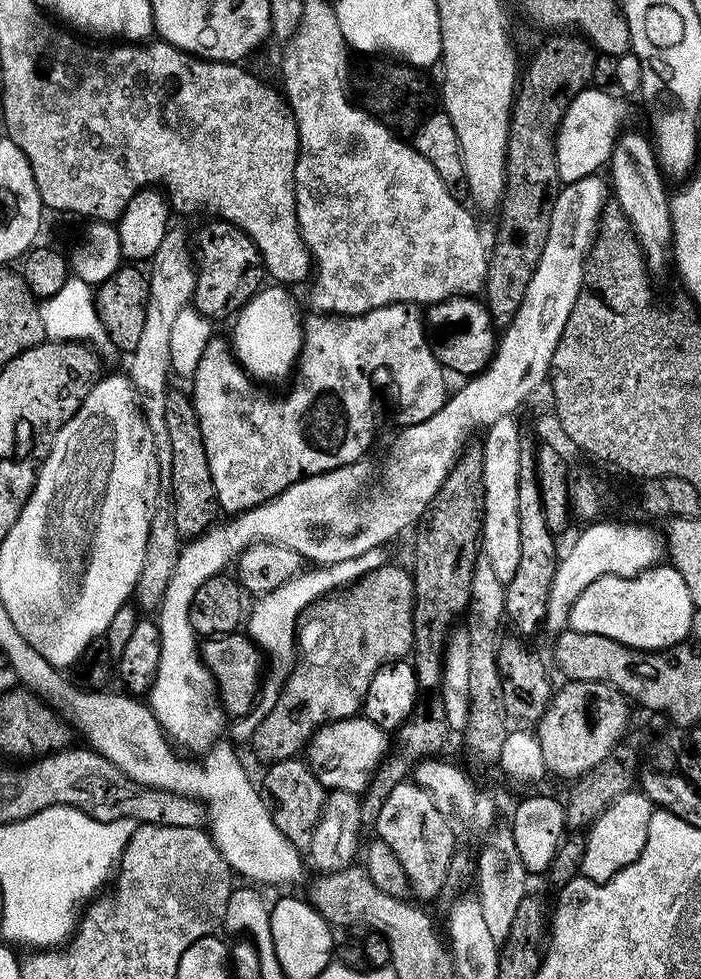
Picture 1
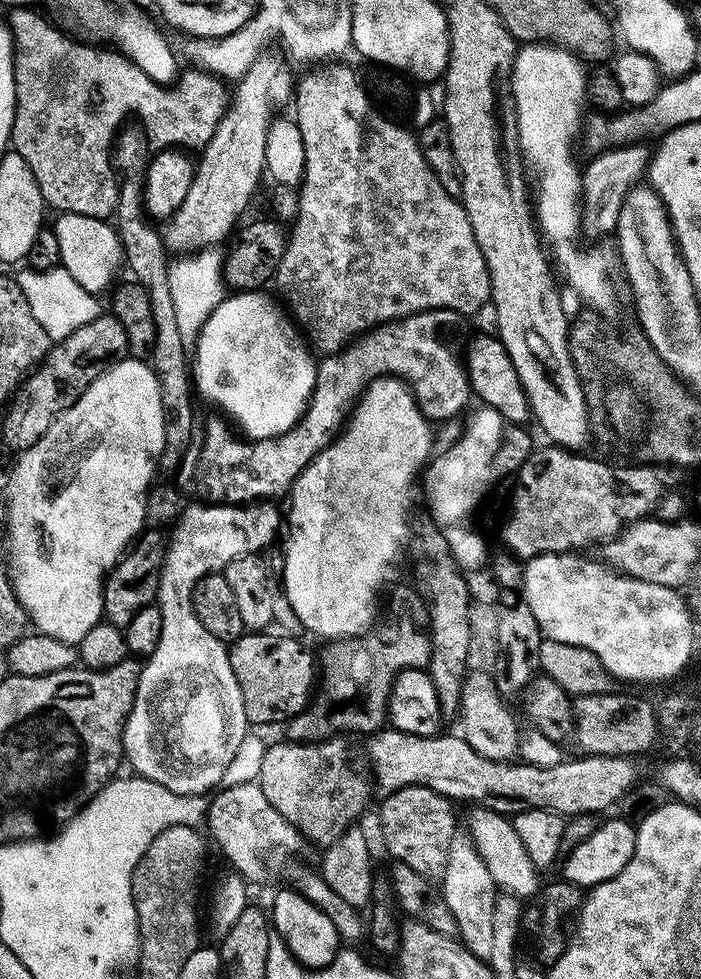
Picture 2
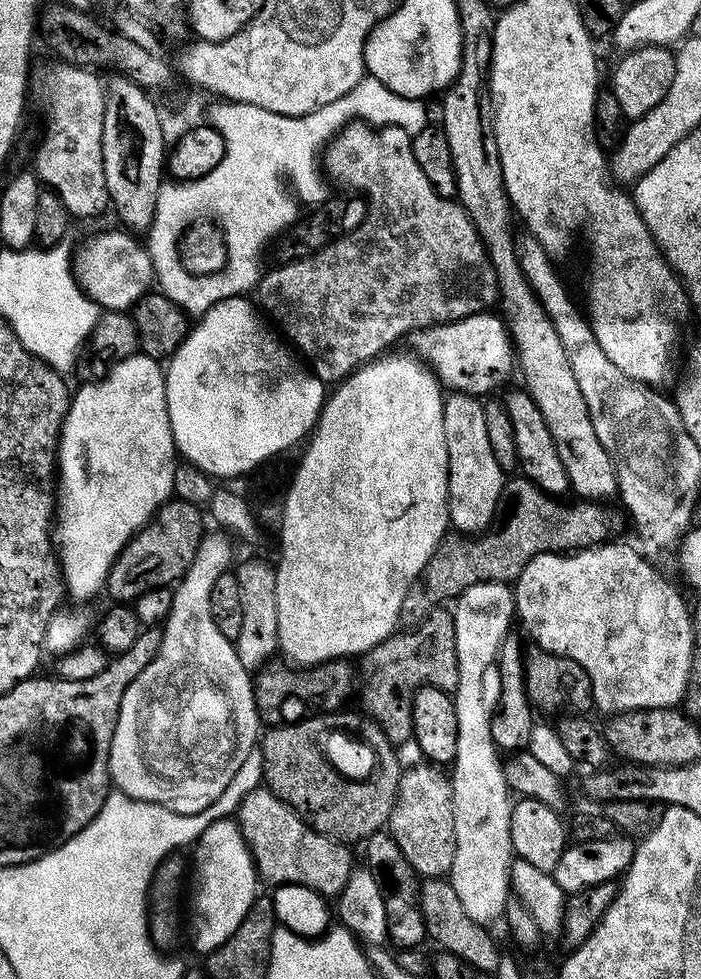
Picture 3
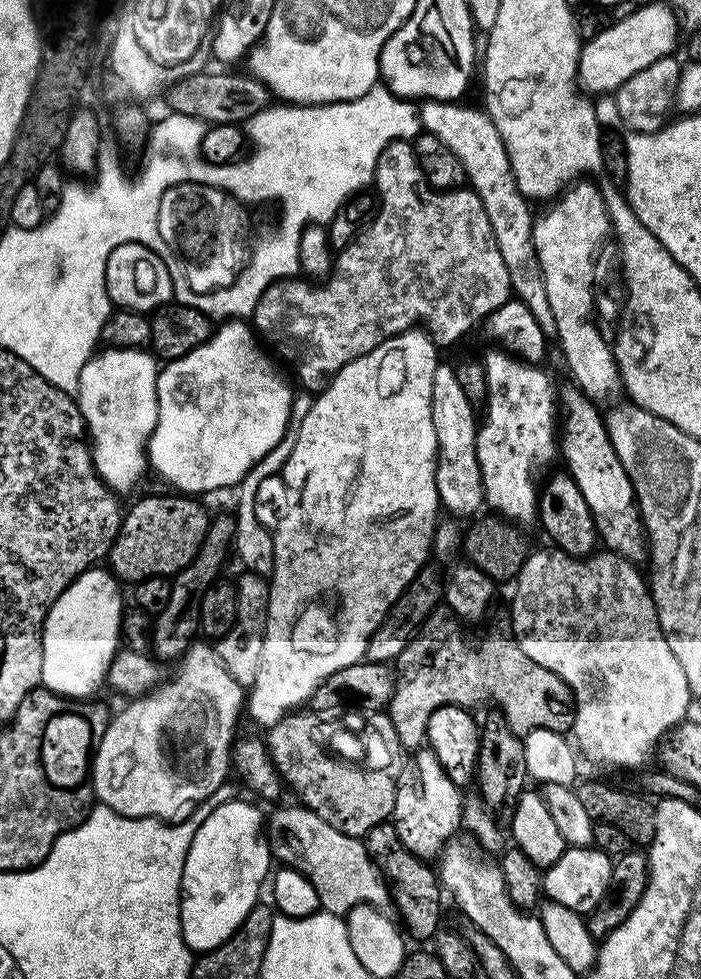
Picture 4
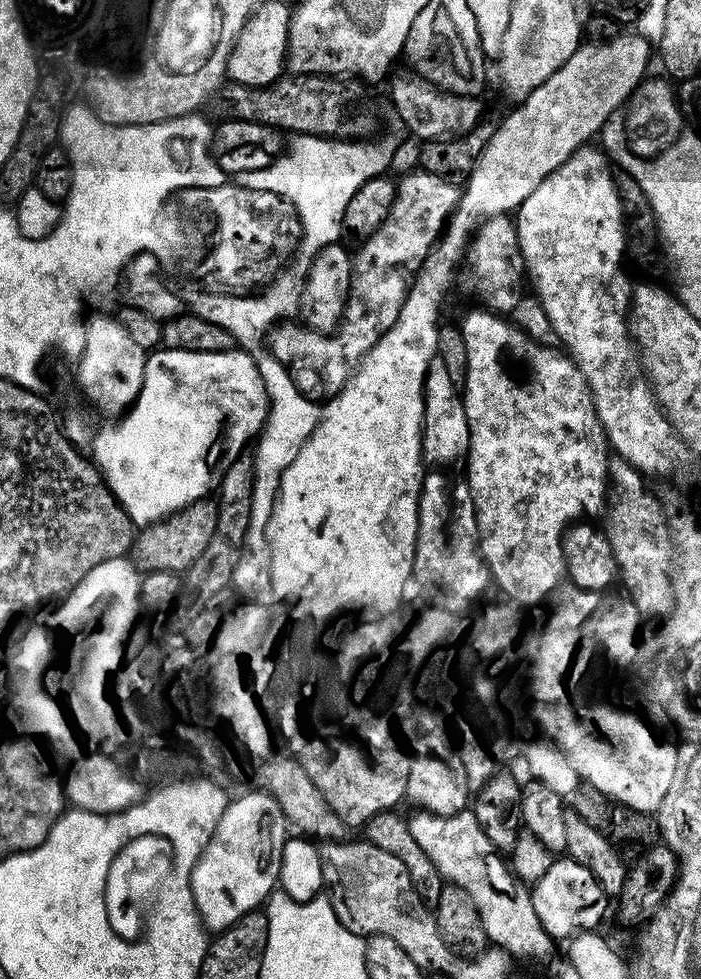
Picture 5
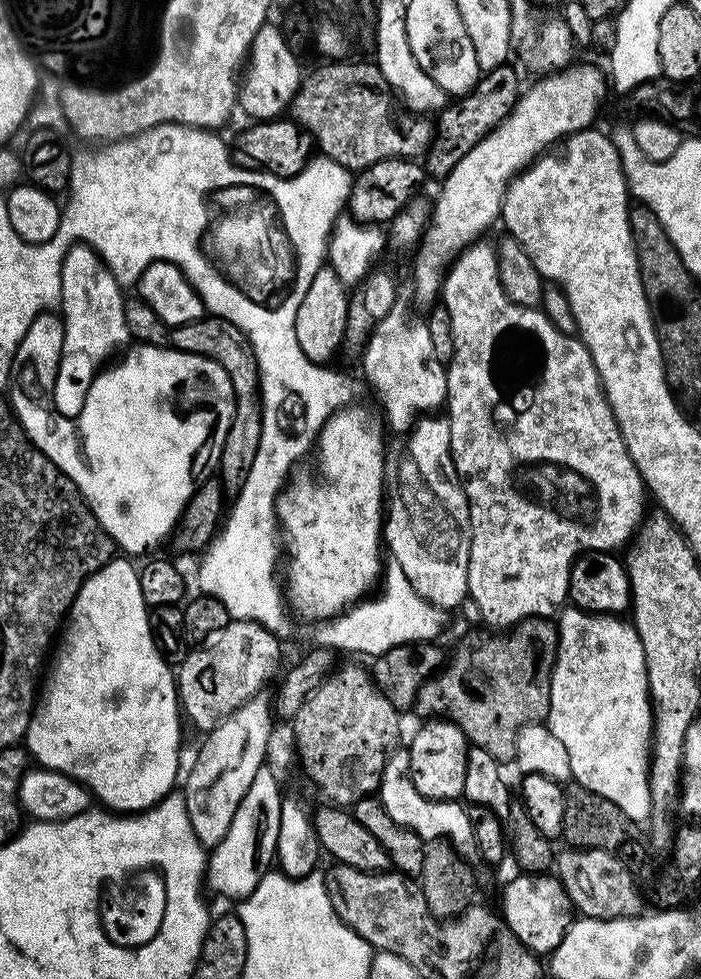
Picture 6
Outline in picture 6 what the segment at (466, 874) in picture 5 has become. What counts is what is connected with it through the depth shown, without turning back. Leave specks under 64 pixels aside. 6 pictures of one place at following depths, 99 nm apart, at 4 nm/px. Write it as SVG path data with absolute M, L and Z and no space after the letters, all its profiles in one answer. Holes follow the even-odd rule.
M384 768L384 774L380 778L378 798L382 806L386 806L386 814L394 818L402 826L406 826L411 832L420 835L425 842L447 842L461 854L473 851L474 839L472 822L468 817L468 809L463 803L455 800L431 800L422 794L414 786L414 782L404 788L404 780L396 780L392 776L392 768Z

